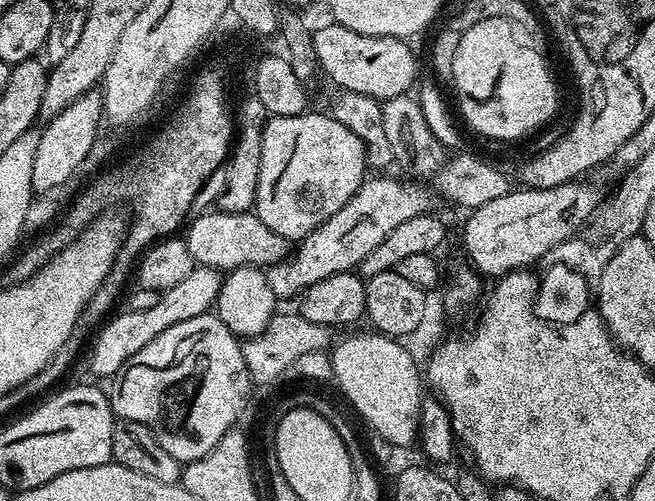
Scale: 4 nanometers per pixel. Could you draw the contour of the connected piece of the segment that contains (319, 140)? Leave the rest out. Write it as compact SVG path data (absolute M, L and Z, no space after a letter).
M309 110L300 116L273 116L262 134L262 166L258 174L254 215L283 240L299 242L350 202L366 180L364 172L364 143L332 115L324 113L323 116L320 112Z

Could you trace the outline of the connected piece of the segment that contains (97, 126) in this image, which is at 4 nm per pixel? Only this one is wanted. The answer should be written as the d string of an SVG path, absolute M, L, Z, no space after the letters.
M93 90L82 94L66 110L59 112L57 116L51 117L48 124L40 132L38 150L34 154L34 174L32 183L36 188L53 188L76 168L80 156L88 152L88 144L92 144L92 131L101 131L102 117L104 116L104 101L99 91Z

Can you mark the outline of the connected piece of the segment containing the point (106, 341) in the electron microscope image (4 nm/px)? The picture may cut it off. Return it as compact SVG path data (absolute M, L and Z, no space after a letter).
M193 266L190 274L182 278L182 282L178 282L178 286L170 286L170 290L160 294L158 306L150 310L124 310L121 316L113 315L99 329L100 337L92 348L93 374L115 377L128 363L128 359L138 354L138 350L142 350L146 342L154 342L154 338L158 338L162 330L170 330L170 326L178 322L186 322L186 318L198 318L205 315L215 305L216 296L220 293L221 279L221 273L215 268Z

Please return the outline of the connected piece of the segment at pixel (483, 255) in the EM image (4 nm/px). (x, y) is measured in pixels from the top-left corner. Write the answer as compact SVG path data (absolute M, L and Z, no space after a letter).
M573 182L554 186L553 188L521 187L502 194L502 198L494 198L494 202L486 202L486 206L471 209L468 221L464 224L464 252L468 255L467 262L481 277L499 278L513 270L524 270L535 260L543 261L551 248L557 248L563 240L569 240L588 223L593 212L600 207L602 196L599 196L585 182Z

